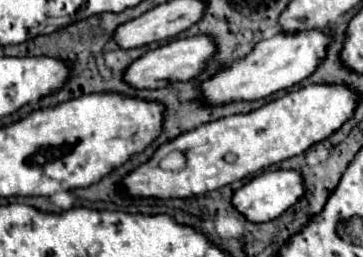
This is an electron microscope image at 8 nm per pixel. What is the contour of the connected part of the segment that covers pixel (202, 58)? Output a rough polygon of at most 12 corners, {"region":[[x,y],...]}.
{"region":[[211,35],[139,57],[125,81],[157,89],[195,79],[215,57]]}

